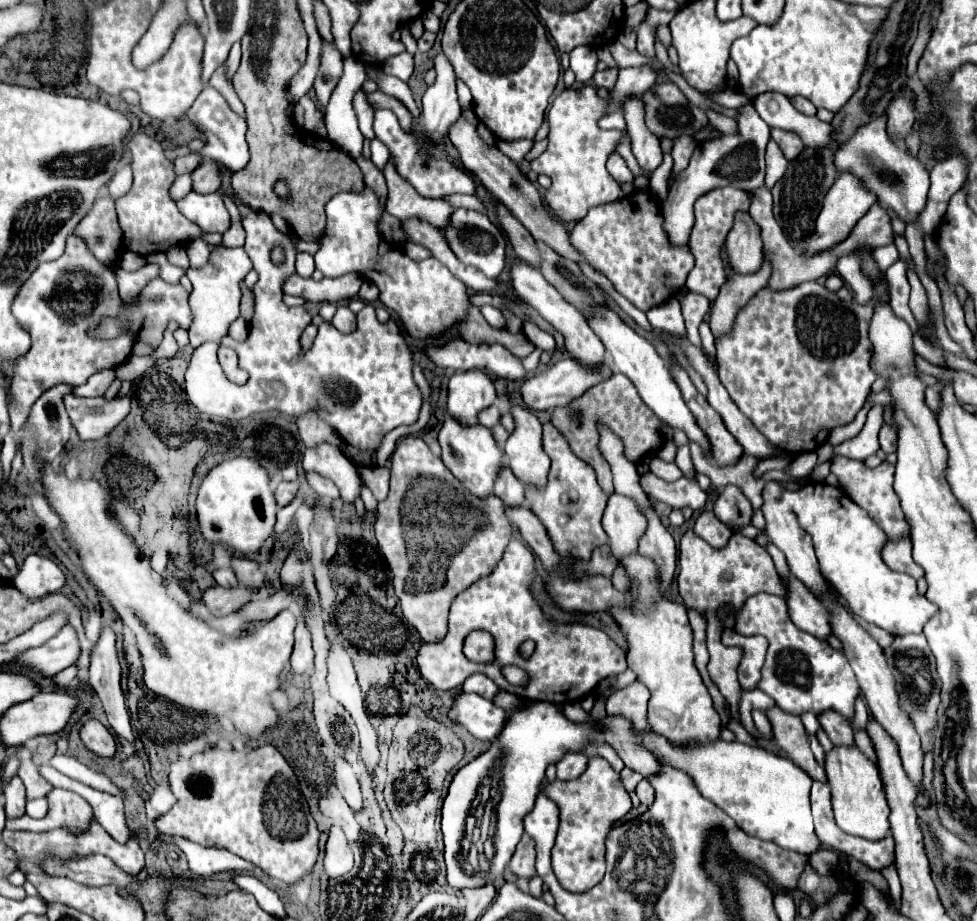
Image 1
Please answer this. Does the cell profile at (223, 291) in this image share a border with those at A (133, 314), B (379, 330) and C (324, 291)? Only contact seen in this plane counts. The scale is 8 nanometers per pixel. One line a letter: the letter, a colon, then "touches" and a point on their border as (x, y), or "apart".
A: touches (192, 311)
B: touches (248, 256)
C: apart

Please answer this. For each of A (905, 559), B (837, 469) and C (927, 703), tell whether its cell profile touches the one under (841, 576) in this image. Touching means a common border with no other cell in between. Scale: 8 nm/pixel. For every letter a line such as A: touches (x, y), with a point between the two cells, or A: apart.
A: touches (894, 569)
B: touches (865, 511)
C: touches (909, 633)

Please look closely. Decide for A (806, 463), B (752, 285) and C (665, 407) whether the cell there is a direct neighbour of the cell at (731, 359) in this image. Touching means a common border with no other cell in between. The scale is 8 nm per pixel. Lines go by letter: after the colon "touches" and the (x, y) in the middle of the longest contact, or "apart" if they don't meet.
A: touches (804, 452)
B: touches (738, 314)
C: apart

